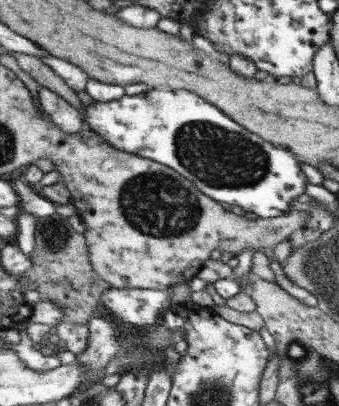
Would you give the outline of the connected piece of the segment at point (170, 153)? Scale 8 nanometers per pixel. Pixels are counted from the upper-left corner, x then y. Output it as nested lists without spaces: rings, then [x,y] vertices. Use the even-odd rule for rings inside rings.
[[[150,88],[144,94],[134,97],[126,94],[124,98],[114,102],[93,101],[92,104],[84,104],[82,114],[88,125],[86,127],[102,135],[110,145],[169,166],[189,178],[210,198],[220,203],[239,206],[258,217],[276,218],[299,208],[298,198],[306,193],[306,188],[310,184],[294,151],[276,146],[259,134],[240,126],[214,104],[206,102],[196,94],[190,94],[188,90],[164,91]]]

